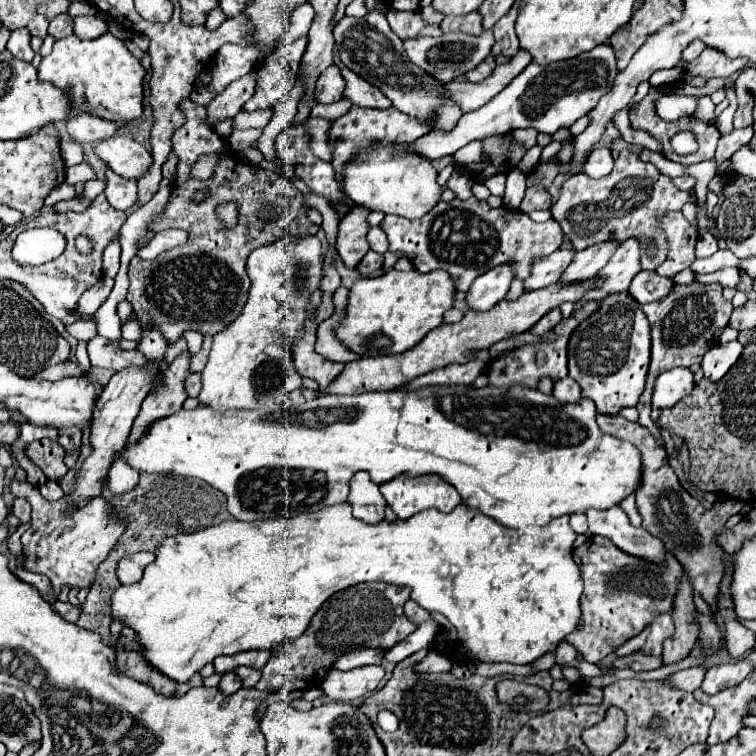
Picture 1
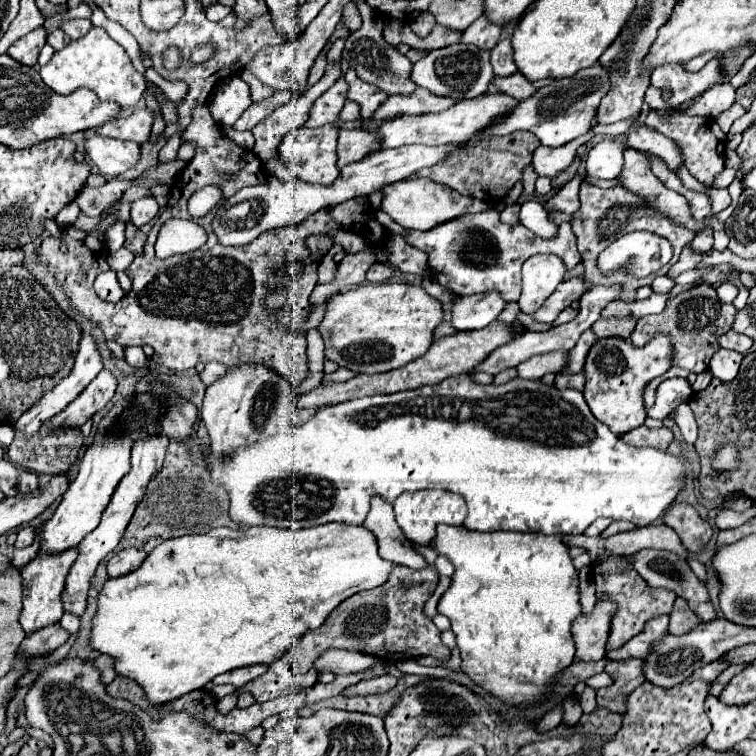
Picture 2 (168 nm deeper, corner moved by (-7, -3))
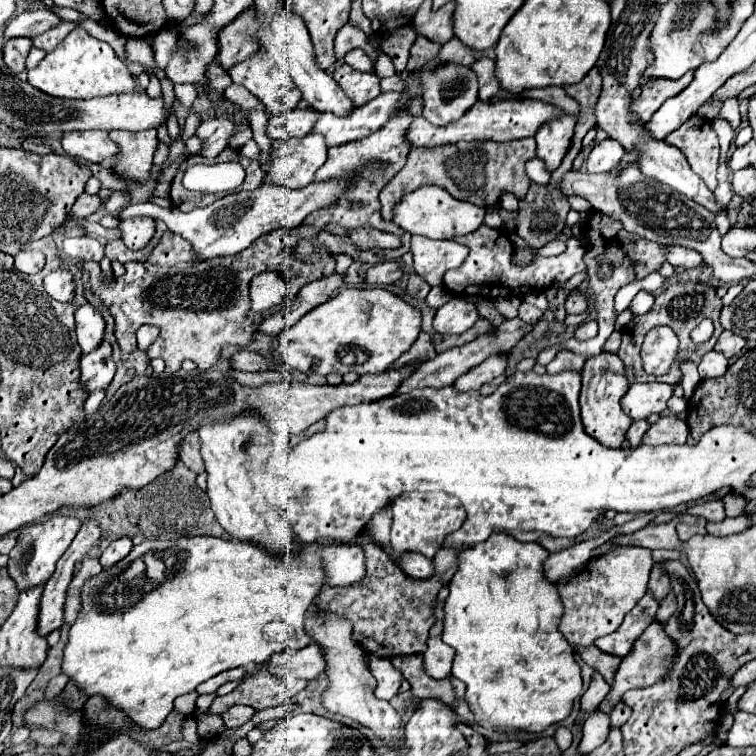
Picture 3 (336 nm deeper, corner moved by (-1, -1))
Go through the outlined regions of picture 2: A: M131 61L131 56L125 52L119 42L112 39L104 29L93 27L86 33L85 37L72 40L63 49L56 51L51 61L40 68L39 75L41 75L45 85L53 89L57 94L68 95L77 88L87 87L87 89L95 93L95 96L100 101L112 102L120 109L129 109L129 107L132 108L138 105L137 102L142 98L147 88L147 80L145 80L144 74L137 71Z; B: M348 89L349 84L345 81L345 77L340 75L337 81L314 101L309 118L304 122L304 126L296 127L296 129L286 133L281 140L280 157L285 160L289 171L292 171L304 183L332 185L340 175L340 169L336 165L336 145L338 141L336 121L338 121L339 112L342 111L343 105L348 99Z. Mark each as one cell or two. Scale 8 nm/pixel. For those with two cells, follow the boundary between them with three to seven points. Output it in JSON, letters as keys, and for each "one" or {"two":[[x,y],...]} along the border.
{"A":"one","B":{"two":[[335,124],[327,122],[319,126],[304,126]]}}

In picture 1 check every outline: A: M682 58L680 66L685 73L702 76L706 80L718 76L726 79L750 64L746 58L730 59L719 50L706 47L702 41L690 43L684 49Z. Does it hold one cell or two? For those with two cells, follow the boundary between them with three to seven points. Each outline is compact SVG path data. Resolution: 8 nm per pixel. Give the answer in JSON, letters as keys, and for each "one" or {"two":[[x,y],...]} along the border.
{"A":{"two":[[707,47],[693,60],[689,62],[683,61]]}}

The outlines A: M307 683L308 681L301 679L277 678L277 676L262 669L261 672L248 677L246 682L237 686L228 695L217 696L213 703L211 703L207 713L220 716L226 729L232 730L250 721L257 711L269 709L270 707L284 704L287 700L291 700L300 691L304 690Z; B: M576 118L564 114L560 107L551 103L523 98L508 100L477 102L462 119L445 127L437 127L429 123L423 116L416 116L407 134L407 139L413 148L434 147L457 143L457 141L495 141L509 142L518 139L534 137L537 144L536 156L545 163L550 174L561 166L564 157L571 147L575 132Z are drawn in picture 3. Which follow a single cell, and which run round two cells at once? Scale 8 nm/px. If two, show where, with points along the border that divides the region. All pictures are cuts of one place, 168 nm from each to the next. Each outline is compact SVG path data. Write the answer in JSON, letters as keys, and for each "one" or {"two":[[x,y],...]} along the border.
{"A":{"two":[[256,711],[249,705],[236,704],[219,715]]},"B":{"two":[[563,114],[547,122],[534,136]]}}

